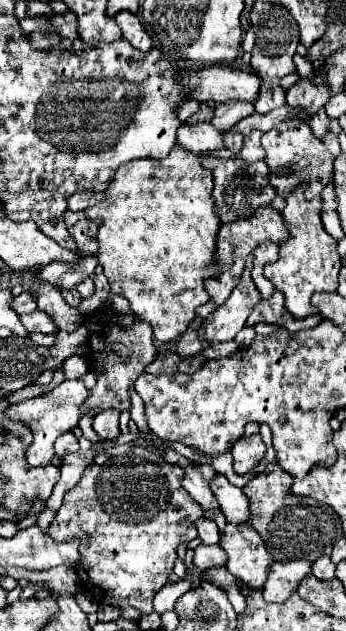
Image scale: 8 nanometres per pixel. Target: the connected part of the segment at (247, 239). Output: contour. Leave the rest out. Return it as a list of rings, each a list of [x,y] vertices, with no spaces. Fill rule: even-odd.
[[[265,205],[261,209],[255,209],[255,213],[249,219],[241,219],[221,226],[217,235],[217,249],[215,252],[215,260],[220,274],[217,276],[217,281],[205,281],[205,287],[211,295],[211,299],[217,305],[223,305],[229,297],[229,293],[235,289],[237,281],[241,279],[241,273],[245,269],[246,258],[261,241],[281,241],[283,237],[287,237],[287,229],[283,223],[281,213],[273,207],[273,205]]]

